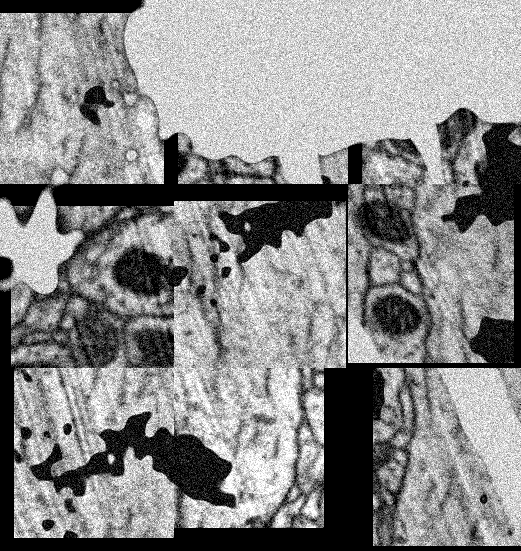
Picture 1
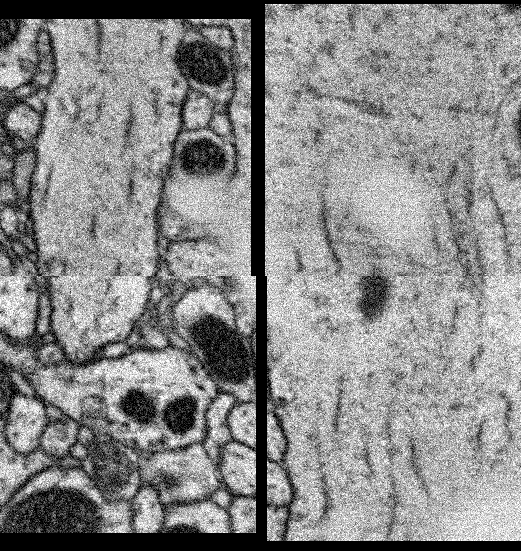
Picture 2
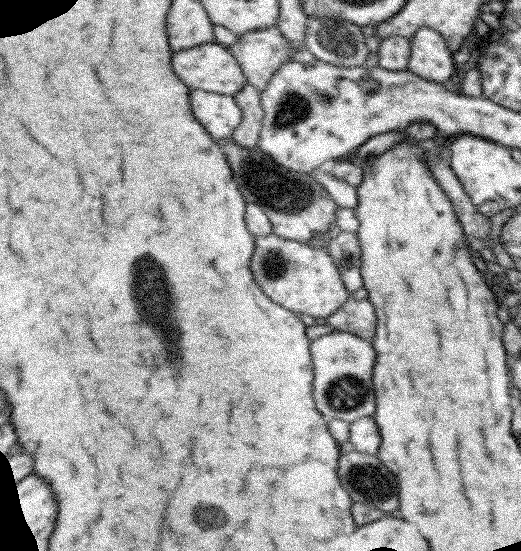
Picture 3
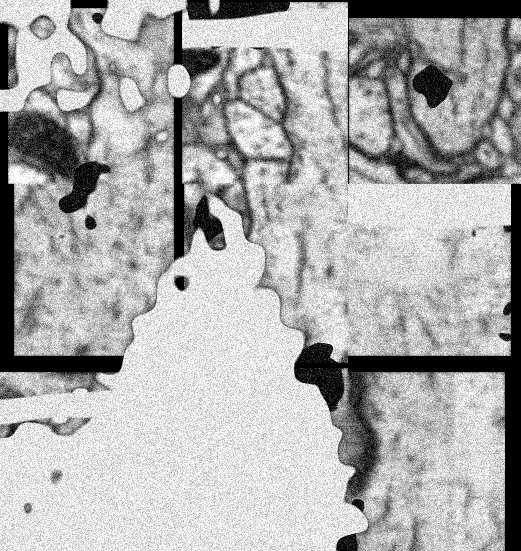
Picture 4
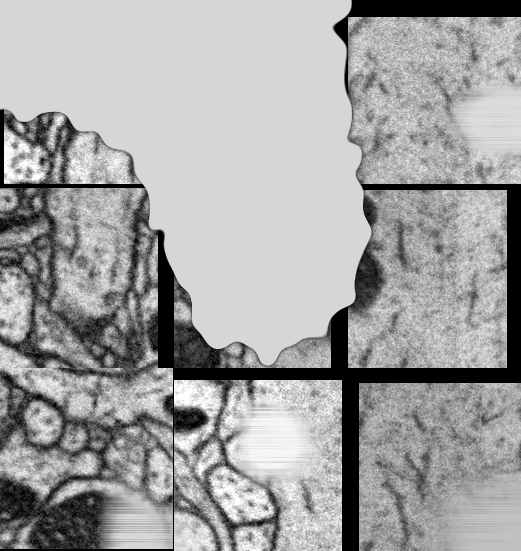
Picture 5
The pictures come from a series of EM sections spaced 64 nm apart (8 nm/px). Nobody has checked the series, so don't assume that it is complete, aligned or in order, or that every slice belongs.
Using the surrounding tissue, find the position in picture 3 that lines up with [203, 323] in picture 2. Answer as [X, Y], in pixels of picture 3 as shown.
[291, 197]

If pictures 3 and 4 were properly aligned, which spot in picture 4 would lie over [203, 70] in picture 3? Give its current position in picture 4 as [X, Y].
[264, 136]

